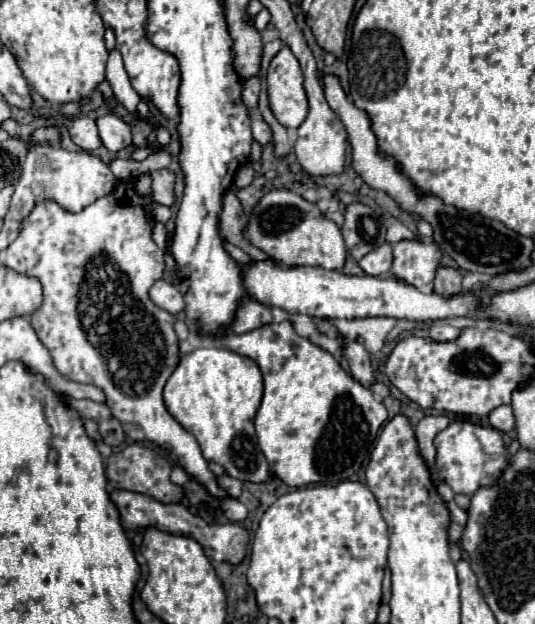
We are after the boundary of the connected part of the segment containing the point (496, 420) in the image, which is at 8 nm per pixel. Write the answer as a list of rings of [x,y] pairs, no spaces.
[[[500,405],[498,409],[494,409],[494,413],[490,413],[490,417],[486,419],[480,419],[480,417],[466,417],[468,421],[484,421],[484,423],[490,423],[492,427],[496,427],[498,431],[512,431],[516,427],[516,417],[512,413],[512,407],[510,405]]]

